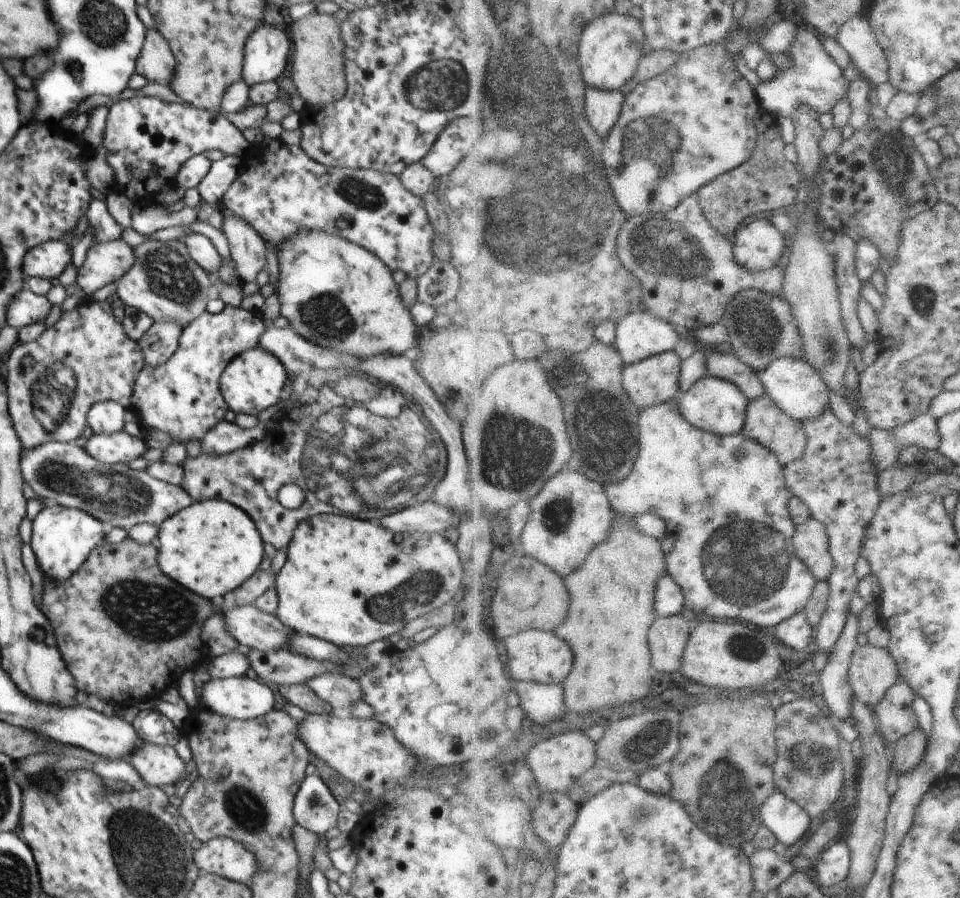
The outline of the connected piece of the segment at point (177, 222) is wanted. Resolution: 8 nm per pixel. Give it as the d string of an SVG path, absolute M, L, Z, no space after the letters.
M150 203L136 207L131 212L131 228L145 237L170 226L189 226L197 220L197 211L187 206L182 211L172 211L171 206Z

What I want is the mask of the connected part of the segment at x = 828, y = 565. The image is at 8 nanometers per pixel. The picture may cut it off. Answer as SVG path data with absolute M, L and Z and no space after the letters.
M812 516L799 525L794 537L798 556L821 581L828 581L836 570L837 562L831 551L831 536L825 522Z

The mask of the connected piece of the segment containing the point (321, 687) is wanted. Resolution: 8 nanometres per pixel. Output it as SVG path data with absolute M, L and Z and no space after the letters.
M322 673L309 678L304 685L334 709L351 708L363 696L358 679L351 679L346 675Z

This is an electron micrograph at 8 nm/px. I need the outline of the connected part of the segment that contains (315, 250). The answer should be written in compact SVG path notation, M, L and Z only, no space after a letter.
M304 230L302 232L294 233L292 237L288 237L281 242L277 248L277 257L279 262L279 286L276 294L278 295L281 304L281 315L289 320L290 328L294 329L300 336L303 336L310 342L315 342L320 346L328 349L336 349L340 354L348 354L354 358L370 358L375 354L386 353L404 353L406 350L419 344L421 332L414 324L411 312L404 308L402 299L399 293L399 284L396 284L392 278L392 273L386 263L378 258L373 252L366 250L364 247L354 244L350 240L342 237L317 230Z

